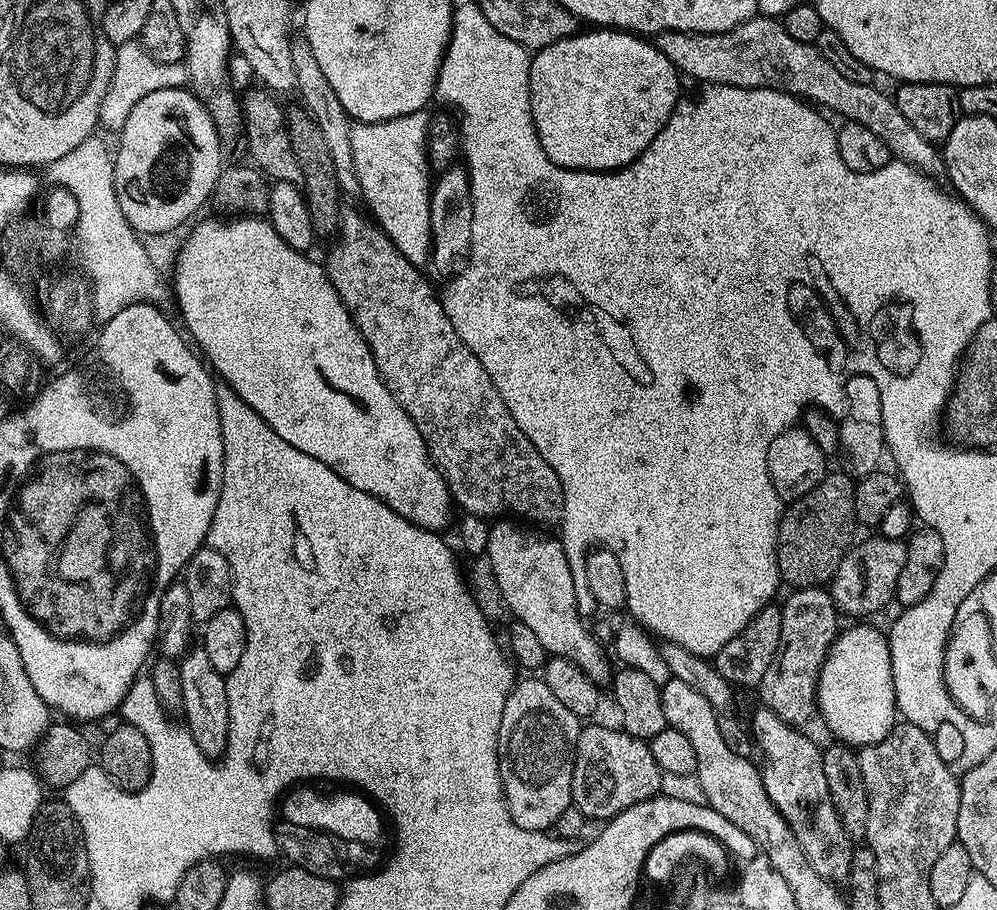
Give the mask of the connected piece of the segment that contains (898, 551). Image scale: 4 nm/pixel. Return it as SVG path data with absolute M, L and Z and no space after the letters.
M873 535L873 540L853 543L842 558L838 570L832 575L830 591L837 609L852 618L872 618L889 603L893 603L898 586L898 574L906 566L907 543L904 540L887 540L885 536Z

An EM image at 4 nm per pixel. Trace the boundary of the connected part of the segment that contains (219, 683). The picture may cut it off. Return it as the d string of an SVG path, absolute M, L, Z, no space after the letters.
M202 646L189 647L178 660L182 676L182 715L188 723L188 732L192 735L191 743L199 748L205 757L219 758L224 754L228 741L230 710L226 698L228 685L225 673L214 670L210 658Z

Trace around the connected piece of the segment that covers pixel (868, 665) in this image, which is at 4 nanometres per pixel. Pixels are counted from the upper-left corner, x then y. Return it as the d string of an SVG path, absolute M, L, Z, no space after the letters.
M856 622L853 628L839 633L833 640L828 656L820 671L816 683L816 711L819 719L824 719L828 732L839 743L849 745L857 750L870 746L874 742L882 742L886 734L890 734L898 723L896 695L894 694L894 678L890 662L890 646L887 635L883 631L871 628L871 623Z

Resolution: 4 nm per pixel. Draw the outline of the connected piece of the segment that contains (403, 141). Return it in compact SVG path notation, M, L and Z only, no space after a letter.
M427 111L406 114L377 124L353 123L350 128L350 150L354 170L360 183L359 195L368 203L367 211L379 231L390 238L410 263L423 265L432 247L430 234L430 169L428 166Z

